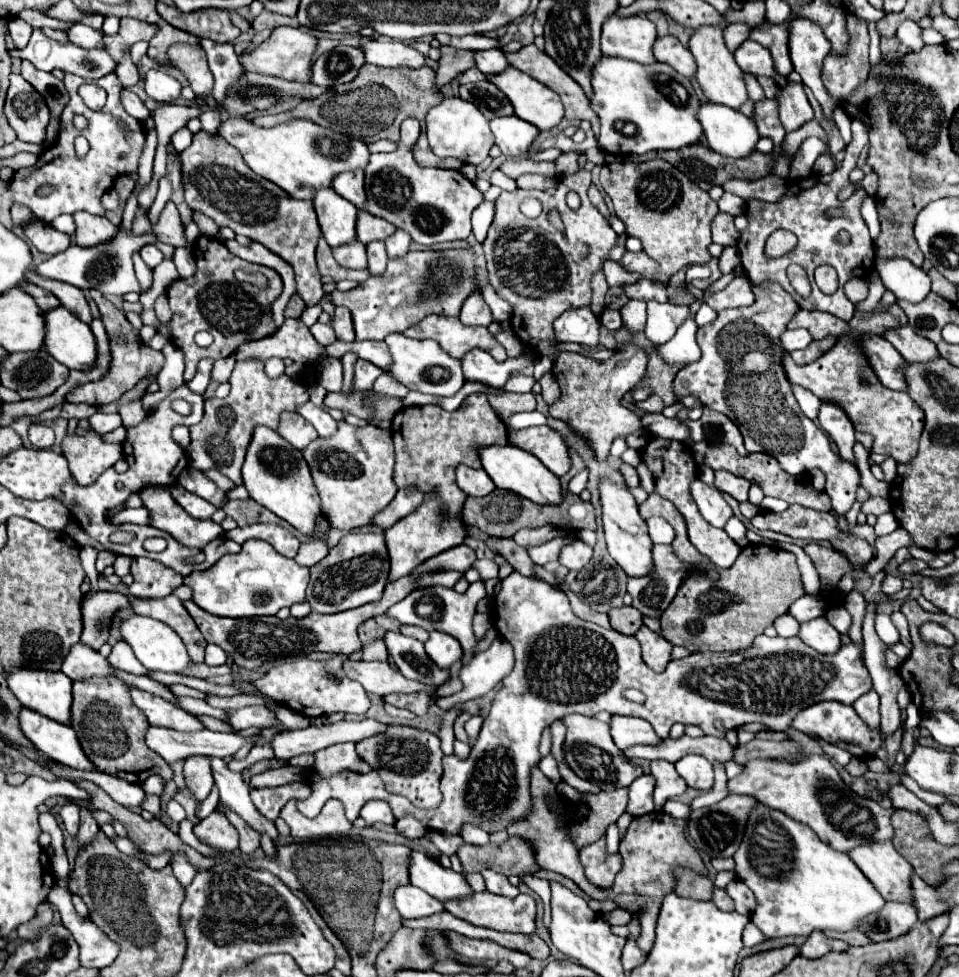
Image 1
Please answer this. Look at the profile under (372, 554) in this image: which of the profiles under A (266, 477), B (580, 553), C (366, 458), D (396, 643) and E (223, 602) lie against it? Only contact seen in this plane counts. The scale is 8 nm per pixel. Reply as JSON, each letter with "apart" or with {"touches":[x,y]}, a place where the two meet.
{"A":"apart","B":"apart","C":{"touches":[354,530]},"D":"apart","E":{"touches":[307,584]}}

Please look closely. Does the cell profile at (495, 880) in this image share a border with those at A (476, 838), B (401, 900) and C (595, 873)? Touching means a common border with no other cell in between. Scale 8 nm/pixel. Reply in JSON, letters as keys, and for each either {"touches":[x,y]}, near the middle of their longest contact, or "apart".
{"A":"apart","B":"apart","C":"apart"}

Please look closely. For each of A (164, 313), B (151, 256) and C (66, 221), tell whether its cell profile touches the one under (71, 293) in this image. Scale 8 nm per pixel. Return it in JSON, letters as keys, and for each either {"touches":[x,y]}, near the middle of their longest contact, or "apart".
{"A":"apart","B":"apart","C":"apart"}

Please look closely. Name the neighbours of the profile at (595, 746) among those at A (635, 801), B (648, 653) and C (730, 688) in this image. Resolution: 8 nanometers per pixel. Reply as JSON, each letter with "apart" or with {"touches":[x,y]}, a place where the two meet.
{"A":{"touches":[635,778]},"B":"apart","C":{"touches":[579,714]}}

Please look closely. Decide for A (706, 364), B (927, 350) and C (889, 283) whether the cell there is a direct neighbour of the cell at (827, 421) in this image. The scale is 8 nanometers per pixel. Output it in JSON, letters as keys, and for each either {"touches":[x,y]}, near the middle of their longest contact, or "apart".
{"A":{"touches":[825,432]},"B":"apart","C":"apart"}

